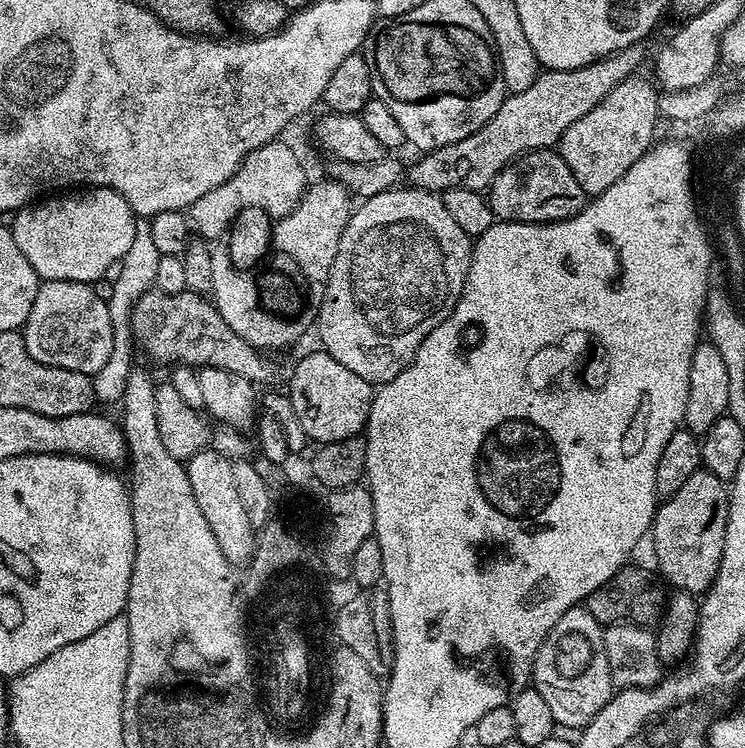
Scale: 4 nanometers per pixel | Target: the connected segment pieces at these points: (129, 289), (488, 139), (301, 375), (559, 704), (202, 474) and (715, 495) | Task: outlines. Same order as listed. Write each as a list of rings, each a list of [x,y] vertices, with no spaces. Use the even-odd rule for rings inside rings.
[[[141,219],[135,230],[134,242],[130,244],[129,250],[124,255],[124,259],[117,267],[112,285],[114,294],[108,301],[110,310],[111,326],[114,328],[114,347],[110,352],[110,362],[102,366],[102,370],[96,372],[93,377],[96,399],[99,403],[116,402],[119,403],[125,394],[126,385],[129,382],[129,374],[134,367],[132,352],[134,353],[134,341],[132,338],[132,310],[137,299],[142,294],[151,291],[155,285],[158,272],[158,262],[160,261],[160,251],[151,237],[149,219]]]
[[[643,43],[631,44],[621,52],[604,56],[585,68],[565,72],[541,71],[530,90],[505,95],[494,118],[490,118],[490,122],[486,122],[477,132],[458,142],[423,153],[419,157],[421,160],[410,168],[411,187],[437,194],[443,194],[447,188],[484,192],[492,185],[492,179],[524,152],[559,145],[562,134],[566,134],[566,130],[574,126],[582,114],[590,114],[590,110],[594,110],[594,106],[598,106],[598,102],[602,102],[614,86],[637,75],[644,64],[644,47]]]
[[[317,350],[302,357],[292,372],[286,392],[292,397],[294,414],[298,414],[302,430],[309,441],[317,445],[342,442],[342,438],[361,435],[369,427],[373,385],[368,384],[366,378],[358,378],[354,370],[346,370],[329,352]]]
[[[587,607],[566,610],[554,622],[532,663],[531,683],[542,694],[546,706],[550,706],[556,722],[565,726],[583,729],[606,706],[614,694],[614,685],[604,649],[604,628],[588,613]]]
[[[203,448],[186,462],[190,490],[198,502],[198,510],[202,510],[202,518],[206,518],[206,526],[210,526],[218,546],[222,549],[222,554],[226,554],[232,565],[244,566],[256,550],[258,532],[246,515],[246,509],[243,508],[238,490],[234,486],[232,460],[220,452],[215,452],[214,448]]]
[[[701,466],[686,478],[686,482],[682,482],[682,486],[678,486],[673,496],[667,497],[657,507],[650,529],[652,552],[660,567],[659,575],[664,575],[673,584],[673,589],[703,594],[714,582],[722,562],[729,495],[729,485]]]

